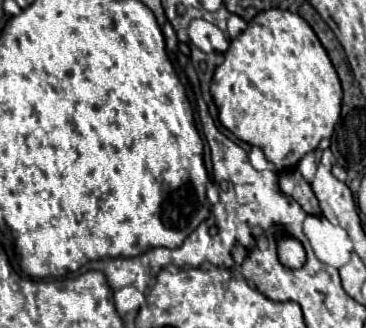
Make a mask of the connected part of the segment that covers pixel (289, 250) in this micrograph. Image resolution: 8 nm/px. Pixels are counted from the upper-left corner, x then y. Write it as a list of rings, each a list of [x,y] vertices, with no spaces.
[[[282,236],[282,240],[278,242],[278,254],[282,264],[286,264],[288,268],[300,268],[306,260],[302,244],[298,244],[298,240],[290,240],[290,236]]]

